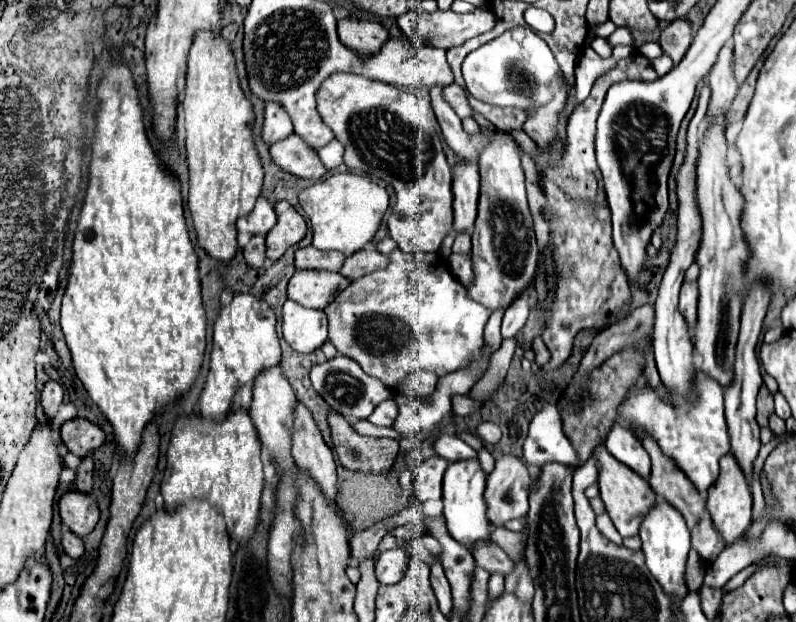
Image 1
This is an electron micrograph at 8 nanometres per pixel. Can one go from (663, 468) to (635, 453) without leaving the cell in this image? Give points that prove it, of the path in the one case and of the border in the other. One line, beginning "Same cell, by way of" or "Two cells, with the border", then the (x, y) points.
Two cells, with the border (635, 430), (635, 434), (643, 443), (643, 448), (645, 448), (650, 456), (651, 473), (648, 481)

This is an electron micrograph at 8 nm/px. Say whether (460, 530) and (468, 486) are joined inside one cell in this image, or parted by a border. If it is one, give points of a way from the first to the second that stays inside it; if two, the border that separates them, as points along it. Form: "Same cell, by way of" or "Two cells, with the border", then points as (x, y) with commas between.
Same cell, by way of (464, 507)

